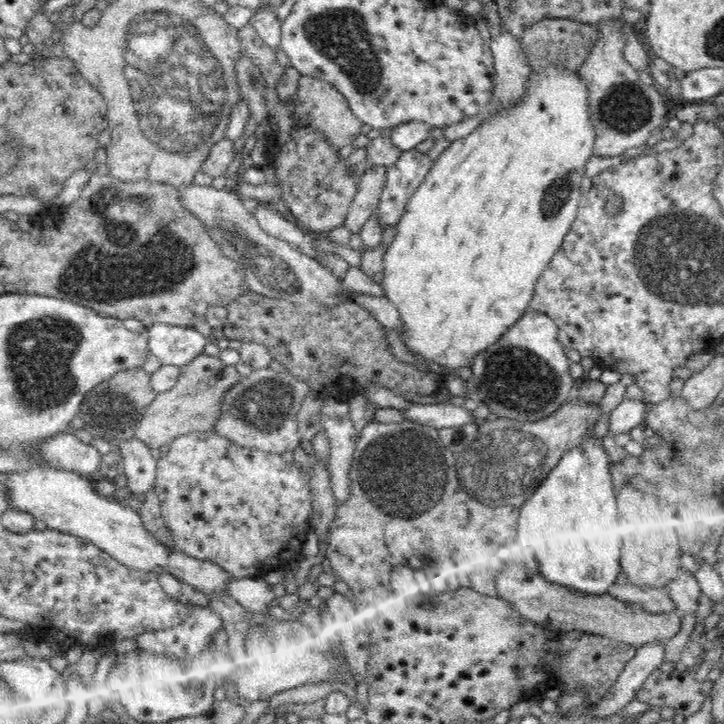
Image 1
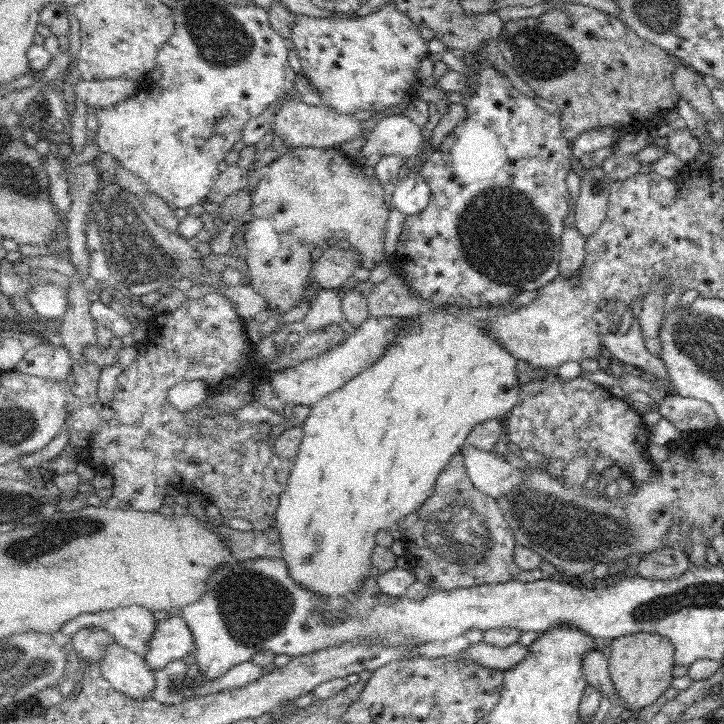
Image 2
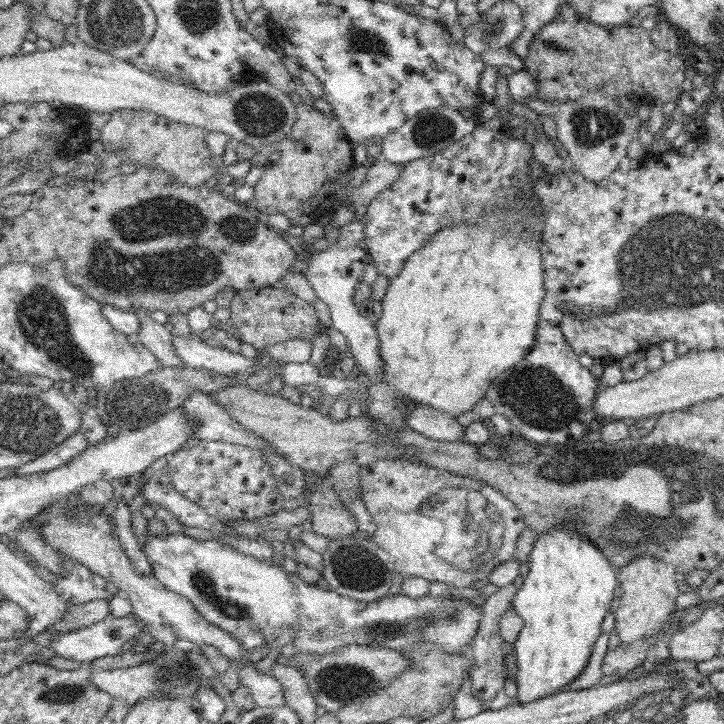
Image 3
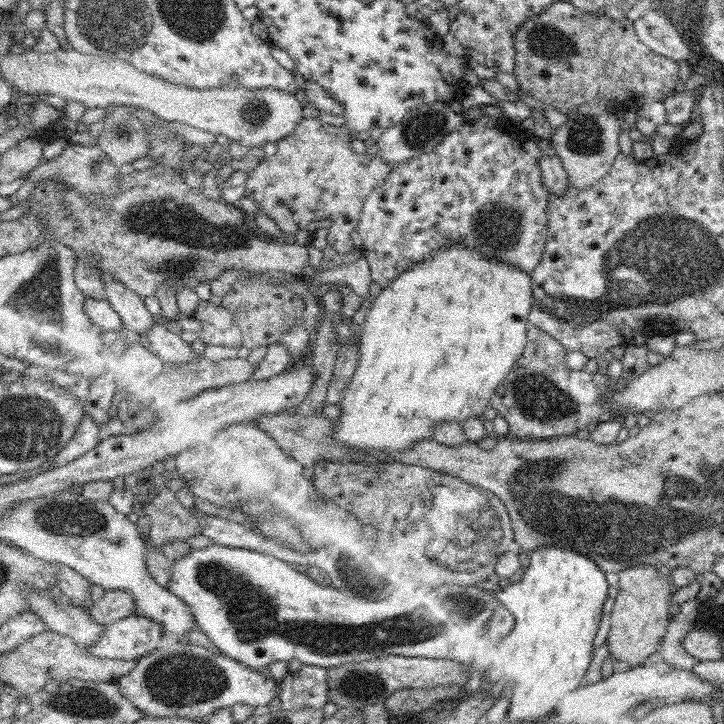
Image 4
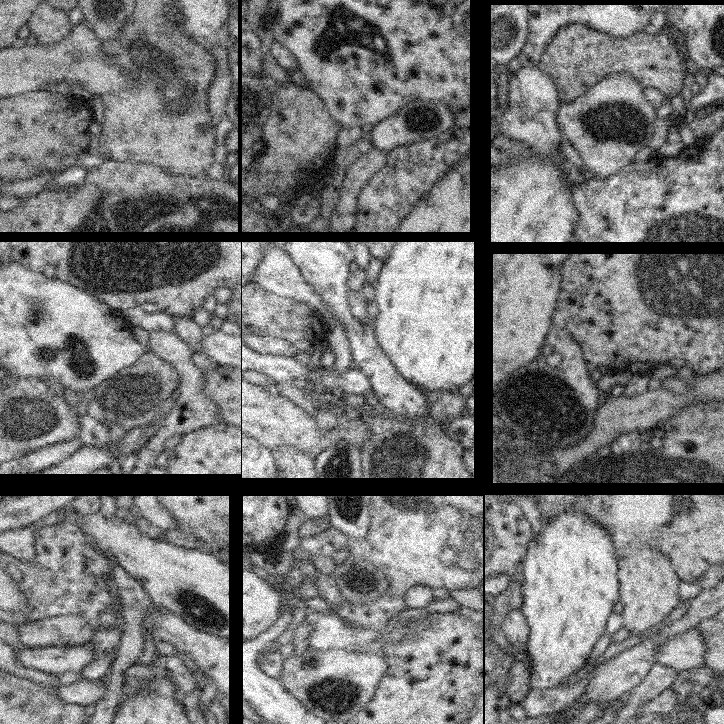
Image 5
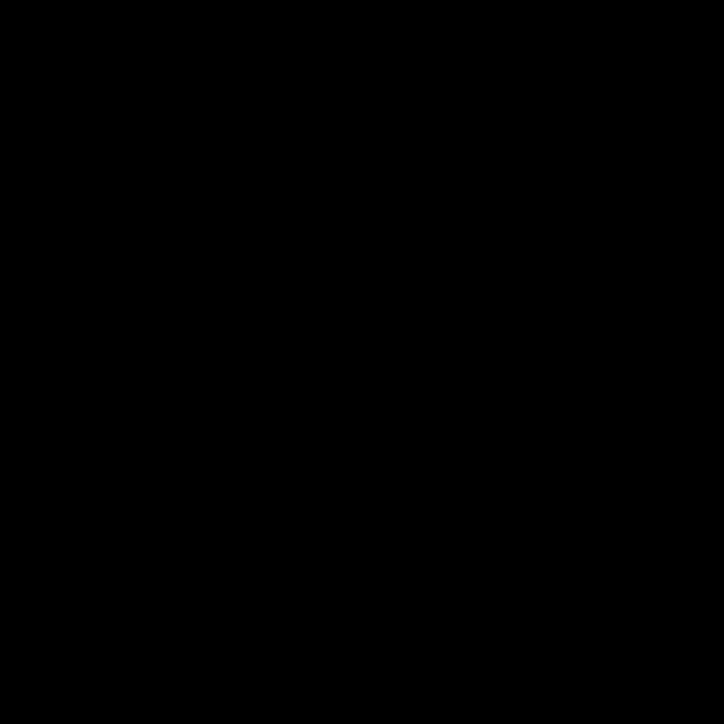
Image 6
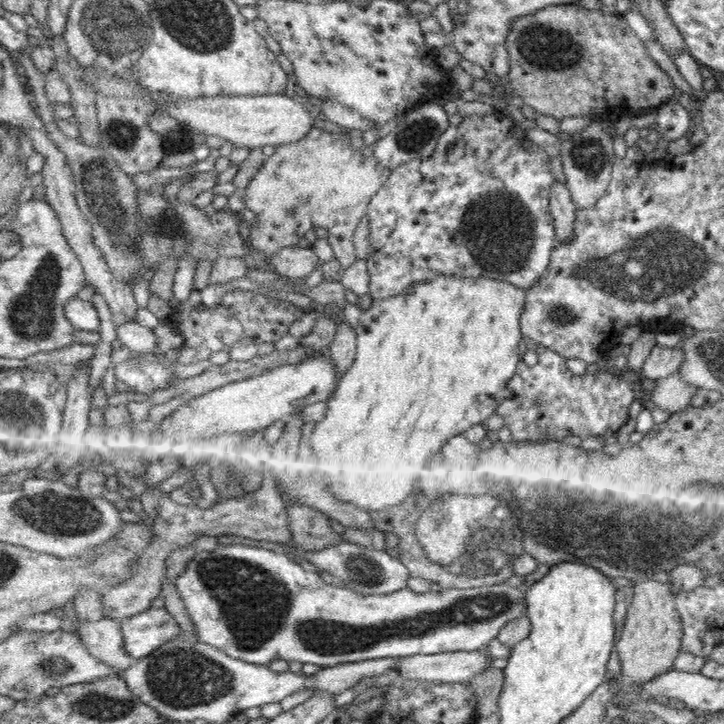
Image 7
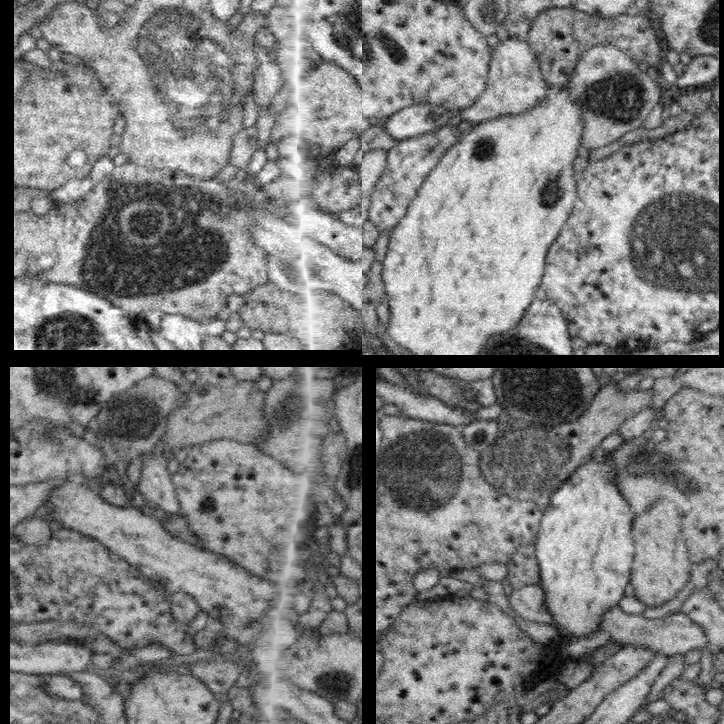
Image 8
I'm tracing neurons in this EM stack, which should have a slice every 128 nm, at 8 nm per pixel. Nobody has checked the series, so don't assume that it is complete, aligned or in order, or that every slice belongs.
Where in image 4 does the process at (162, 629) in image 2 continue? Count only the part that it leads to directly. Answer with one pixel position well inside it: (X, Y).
(132, 639)

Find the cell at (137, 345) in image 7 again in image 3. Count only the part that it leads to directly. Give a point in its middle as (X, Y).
(199, 356)

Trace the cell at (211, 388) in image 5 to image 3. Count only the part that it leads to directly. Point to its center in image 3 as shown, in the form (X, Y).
(691, 492)

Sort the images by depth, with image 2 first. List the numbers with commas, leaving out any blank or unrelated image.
2, 7, 4, 3, 5, 8, 1

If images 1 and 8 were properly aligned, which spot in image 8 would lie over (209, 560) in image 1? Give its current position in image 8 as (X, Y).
(225, 568)

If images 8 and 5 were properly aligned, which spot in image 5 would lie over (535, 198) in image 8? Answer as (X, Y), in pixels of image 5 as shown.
(548, 216)

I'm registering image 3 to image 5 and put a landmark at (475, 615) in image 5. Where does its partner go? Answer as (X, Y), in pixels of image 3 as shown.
(474, 602)

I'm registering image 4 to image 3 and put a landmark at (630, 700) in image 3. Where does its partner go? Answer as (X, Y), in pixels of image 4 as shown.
(623, 698)

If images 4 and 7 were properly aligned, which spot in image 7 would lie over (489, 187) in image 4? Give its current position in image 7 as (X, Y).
(488, 190)

